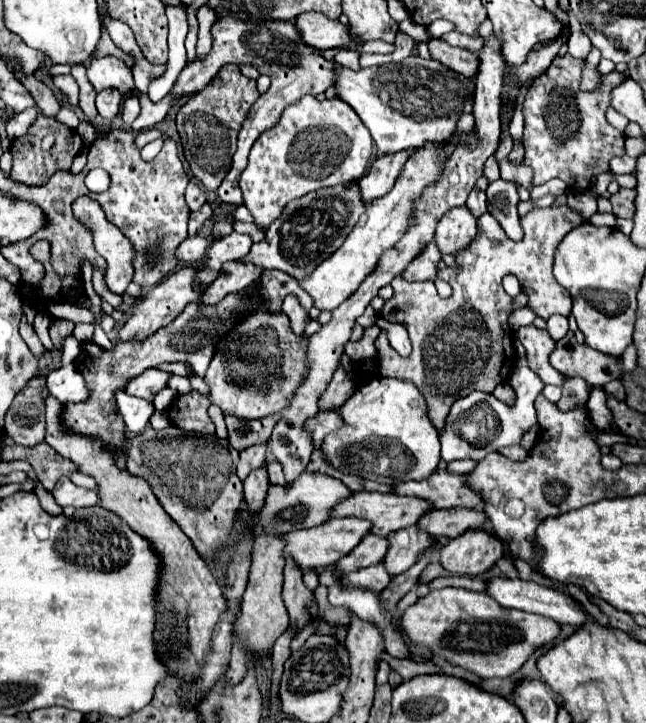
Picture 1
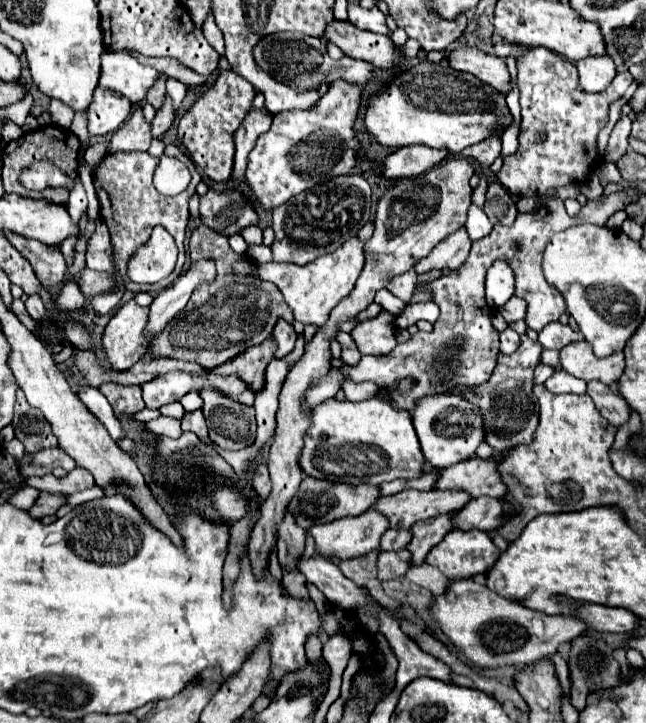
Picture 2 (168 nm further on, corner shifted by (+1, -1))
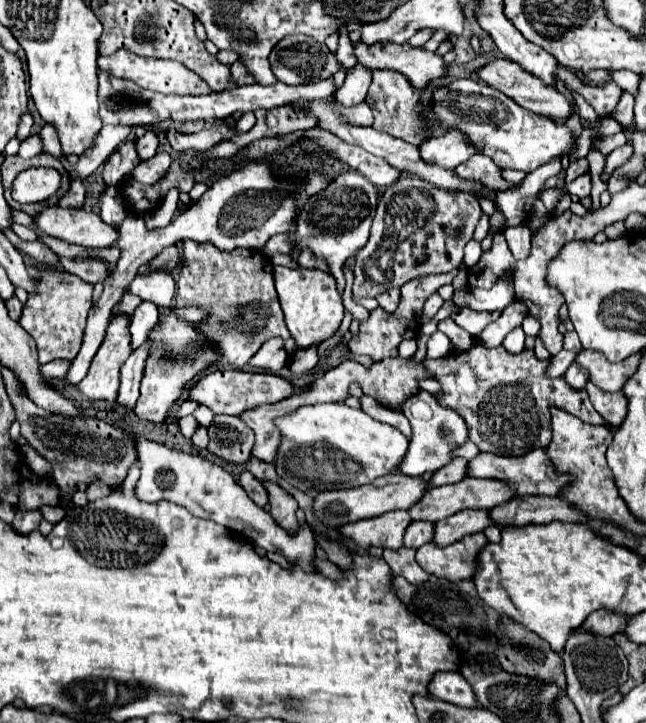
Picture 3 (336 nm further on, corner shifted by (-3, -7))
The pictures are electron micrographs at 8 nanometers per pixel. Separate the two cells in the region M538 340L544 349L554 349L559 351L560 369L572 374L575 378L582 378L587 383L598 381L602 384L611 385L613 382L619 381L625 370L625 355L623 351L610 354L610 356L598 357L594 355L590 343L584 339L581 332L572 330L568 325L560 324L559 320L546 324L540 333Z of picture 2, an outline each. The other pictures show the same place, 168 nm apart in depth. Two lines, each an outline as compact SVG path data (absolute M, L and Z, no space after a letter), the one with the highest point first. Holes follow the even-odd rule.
M559 320L546 324L540 333L538 340L544 349L560 350L564 346L570 345L570 342L583 340L584 335L581 332L572 330L568 325L560 324Z
M586 339L570 342L559 350L560 369L582 378L587 383L598 381L611 385L619 381L625 370L625 355L623 351L598 357L594 355L590 343Z

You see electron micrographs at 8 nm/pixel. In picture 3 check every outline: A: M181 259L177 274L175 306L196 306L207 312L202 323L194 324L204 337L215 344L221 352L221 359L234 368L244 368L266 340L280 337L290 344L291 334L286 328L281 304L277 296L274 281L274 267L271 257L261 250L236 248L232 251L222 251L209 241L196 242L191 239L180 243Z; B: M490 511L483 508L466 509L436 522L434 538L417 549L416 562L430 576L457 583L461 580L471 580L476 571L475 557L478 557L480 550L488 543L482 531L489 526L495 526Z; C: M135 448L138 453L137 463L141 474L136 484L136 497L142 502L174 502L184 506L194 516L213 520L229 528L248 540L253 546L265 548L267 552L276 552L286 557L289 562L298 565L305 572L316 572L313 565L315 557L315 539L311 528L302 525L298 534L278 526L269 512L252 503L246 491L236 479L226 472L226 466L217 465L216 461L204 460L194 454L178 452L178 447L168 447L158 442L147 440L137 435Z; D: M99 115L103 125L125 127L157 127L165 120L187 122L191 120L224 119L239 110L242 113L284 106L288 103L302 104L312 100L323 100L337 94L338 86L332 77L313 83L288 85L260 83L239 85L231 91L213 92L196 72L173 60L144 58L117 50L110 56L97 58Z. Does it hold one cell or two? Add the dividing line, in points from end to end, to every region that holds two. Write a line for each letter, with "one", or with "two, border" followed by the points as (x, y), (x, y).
A: one
B: two, border (481, 532), (476, 531), (464, 535), (456, 542), (443, 546), (431, 542)
C: one
D: two, border (99, 70), (131, 79), (139, 86), (166, 94), (193, 95), (212, 92)

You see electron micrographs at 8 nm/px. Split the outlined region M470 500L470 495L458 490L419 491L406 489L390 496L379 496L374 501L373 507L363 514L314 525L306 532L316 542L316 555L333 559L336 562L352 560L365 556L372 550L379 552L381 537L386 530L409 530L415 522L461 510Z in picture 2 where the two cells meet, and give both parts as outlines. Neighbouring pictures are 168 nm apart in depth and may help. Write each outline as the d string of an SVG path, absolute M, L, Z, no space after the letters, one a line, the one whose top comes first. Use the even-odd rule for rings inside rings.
M406 489L390 496L379 496L372 509L385 516L389 529L409 530L415 522L461 510L470 500L470 495L458 490Z
M371 508L358 516L348 516L326 524L314 525L306 532L316 542L316 555L340 562L365 556L372 550L379 552L382 534L388 529L389 522L385 516Z

